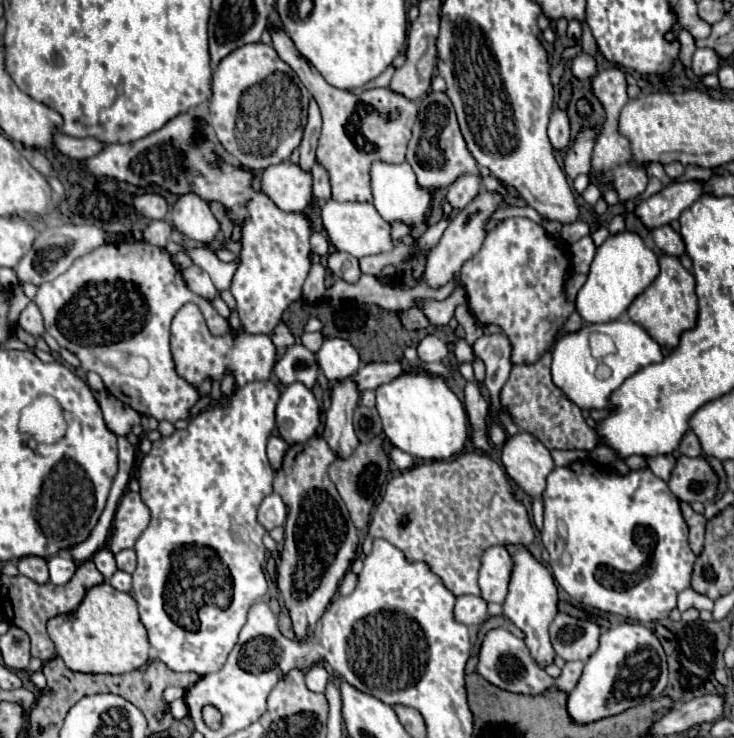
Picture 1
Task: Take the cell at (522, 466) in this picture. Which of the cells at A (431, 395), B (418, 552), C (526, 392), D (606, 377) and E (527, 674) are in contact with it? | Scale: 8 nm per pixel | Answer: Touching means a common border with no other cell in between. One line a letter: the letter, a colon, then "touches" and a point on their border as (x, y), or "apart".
A: apart
B: touches (506, 472)
C: touches (536, 439)
D: apart
E: apart

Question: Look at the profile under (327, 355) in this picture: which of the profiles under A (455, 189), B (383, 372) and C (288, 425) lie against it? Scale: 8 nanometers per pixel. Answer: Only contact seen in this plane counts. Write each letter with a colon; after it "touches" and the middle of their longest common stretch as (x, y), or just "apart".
A: apart
B: touches (355, 371)
C: apart

